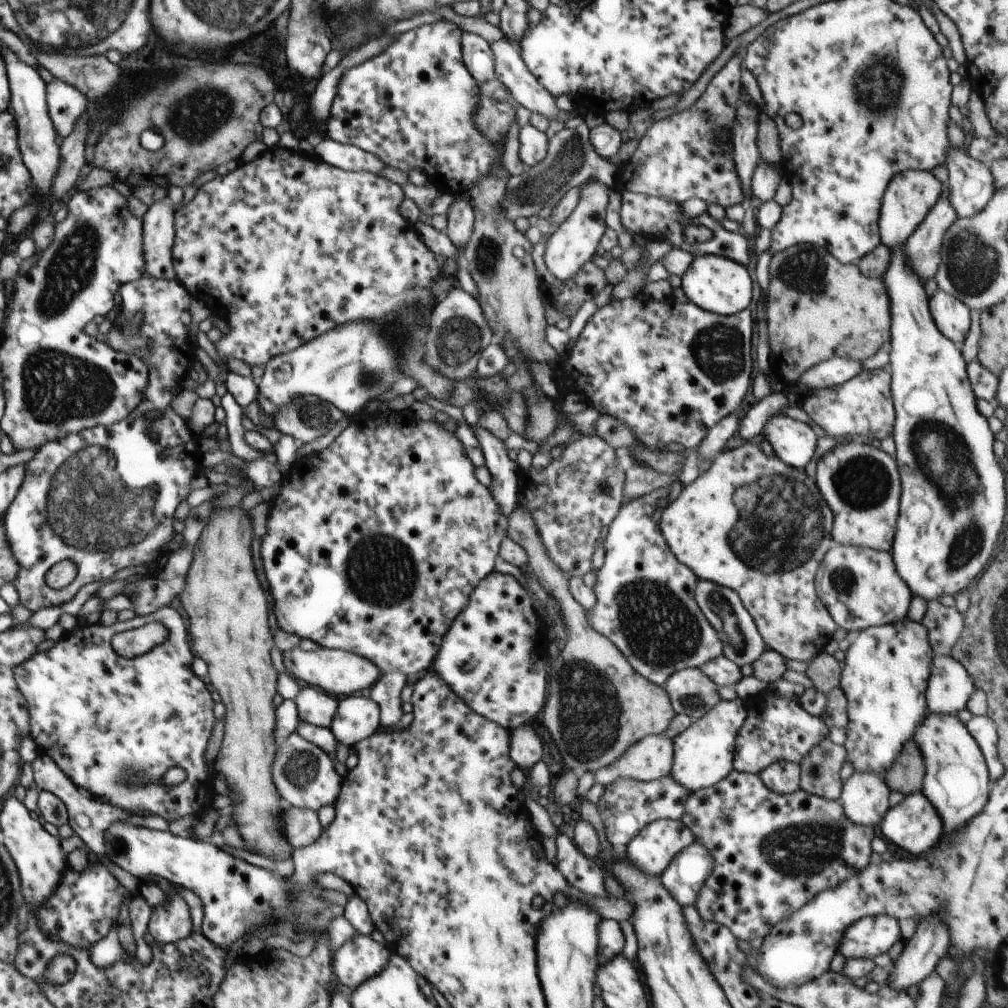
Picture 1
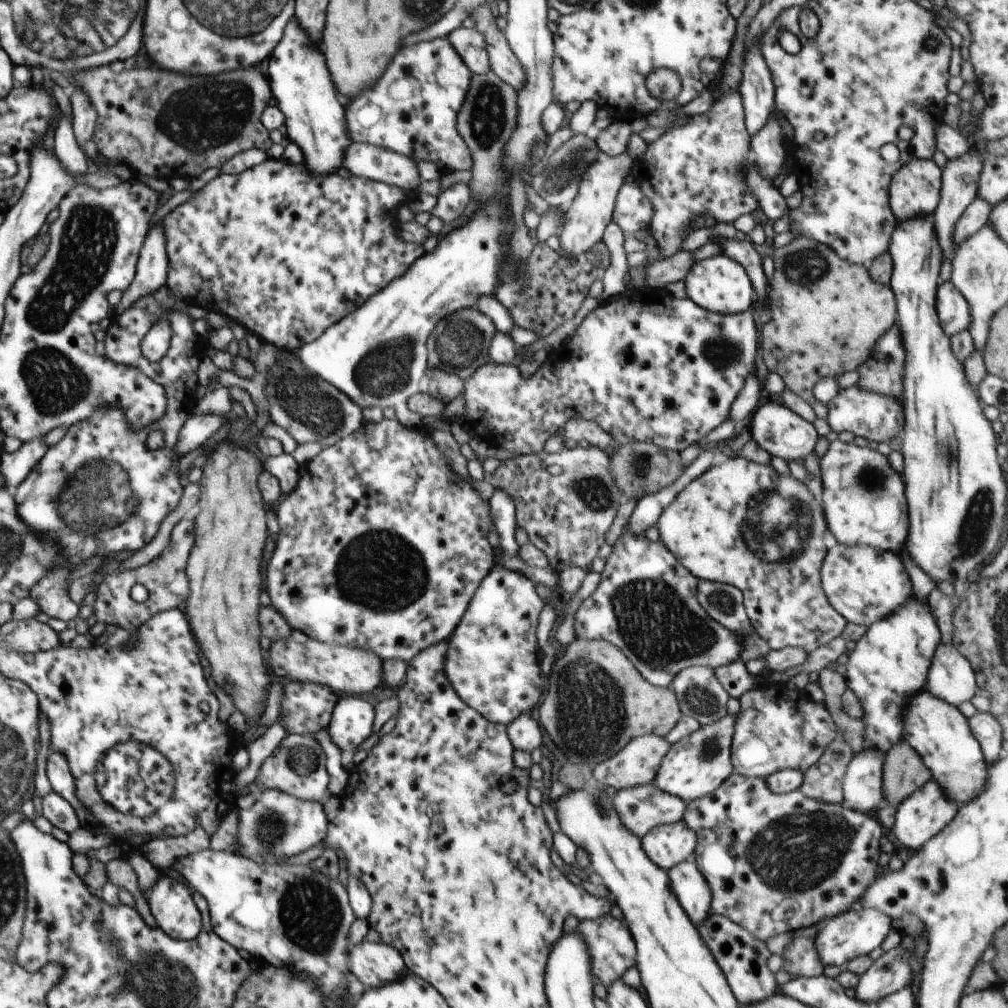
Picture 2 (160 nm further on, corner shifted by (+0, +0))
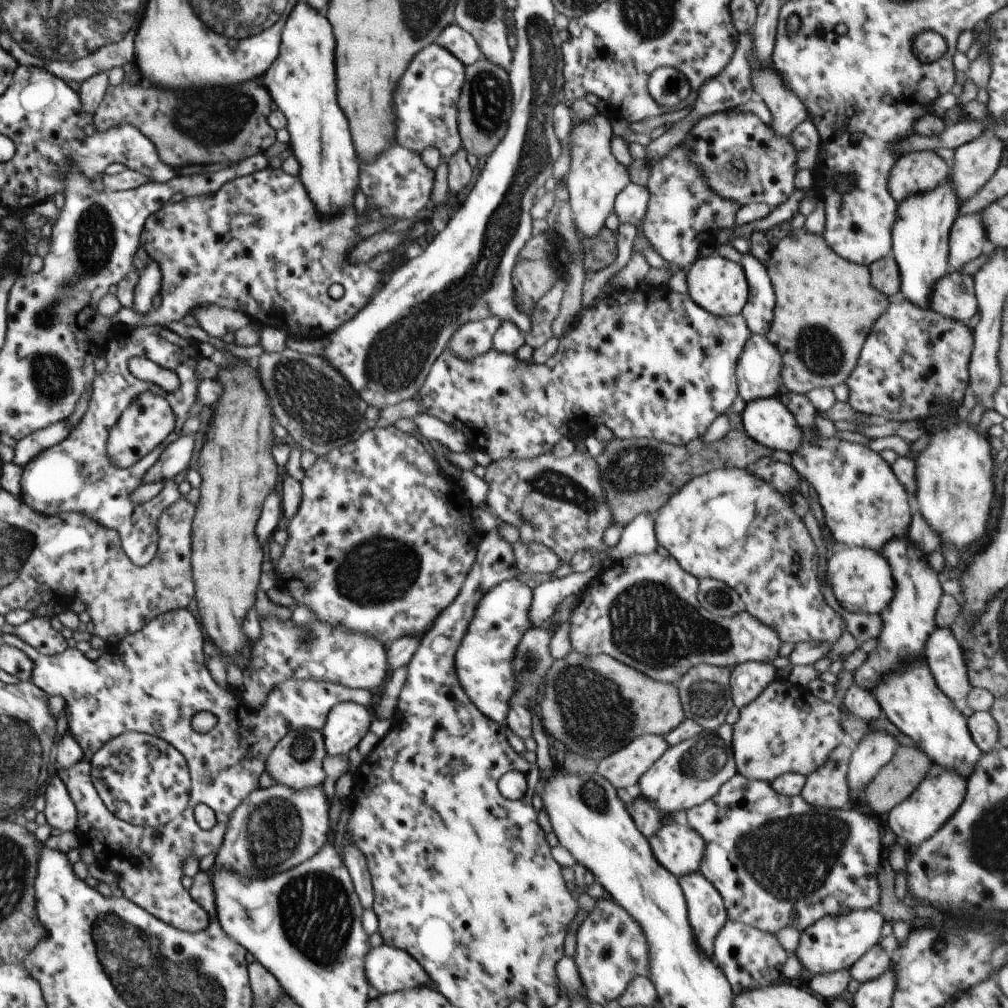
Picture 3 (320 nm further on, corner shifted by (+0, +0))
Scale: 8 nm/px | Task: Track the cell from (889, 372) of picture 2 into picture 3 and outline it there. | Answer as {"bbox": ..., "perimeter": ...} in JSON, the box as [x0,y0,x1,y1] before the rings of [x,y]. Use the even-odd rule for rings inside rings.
{"bbox":[845,298,973,422],"perimeter":[[[906,298],[902,302],[892,302],[873,324],[861,348],[857,365],[845,382],[849,390],[847,401],[858,412],[877,417],[881,421],[896,422],[924,422],[930,416],[962,406],[969,385],[969,362],[973,342],[973,330],[968,327],[968,323],[943,317],[928,307],[912,304]]]}

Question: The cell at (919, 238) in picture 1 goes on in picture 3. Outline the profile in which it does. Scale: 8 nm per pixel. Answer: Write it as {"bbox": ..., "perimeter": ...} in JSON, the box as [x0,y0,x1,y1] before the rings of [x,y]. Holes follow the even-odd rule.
{"bbox":[950,132,1004,204],"perimeter":[[[988,132],[954,151],[950,178],[961,204],[972,198],[994,176],[1004,147],[1002,139]]]}

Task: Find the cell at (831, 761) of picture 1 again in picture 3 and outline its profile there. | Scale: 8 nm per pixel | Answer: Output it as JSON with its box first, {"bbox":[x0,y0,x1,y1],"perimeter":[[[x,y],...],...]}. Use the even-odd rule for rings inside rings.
{"bbox":[801,742,852,809],"perimeter":[[[844,742],[838,745],[826,759],[826,762],[819,766],[813,773],[810,773],[806,778],[803,786],[801,797],[815,807],[827,809],[842,809],[846,803],[850,801],[849,784],[847,783],[847,770],[849,769],[850,755],[852,754],[852,745],[849,742]]]}

